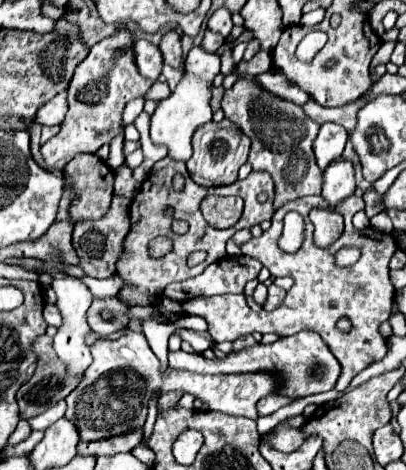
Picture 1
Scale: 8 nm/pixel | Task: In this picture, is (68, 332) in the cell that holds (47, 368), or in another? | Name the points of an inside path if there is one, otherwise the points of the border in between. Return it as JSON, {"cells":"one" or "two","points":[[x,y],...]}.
{"cells":"two","points":[[53,337],[53,347],[55,353],[67,364],[67,371],[72,376],[75,377],[77,375],[83,375]]}

